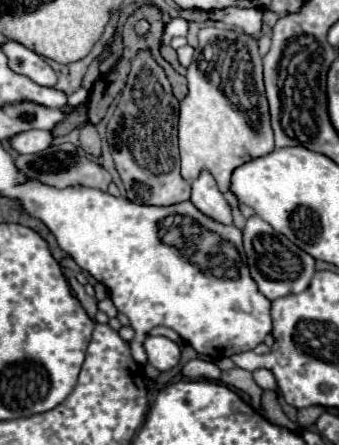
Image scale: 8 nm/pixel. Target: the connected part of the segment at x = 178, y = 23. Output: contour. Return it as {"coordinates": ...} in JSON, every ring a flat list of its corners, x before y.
{"coordinates":[[171,19,171,23,165,27,165,33,163,33,163,45,169,45,169,41,175,37,175,35,187,35,189,31,189,23,185,19]]}

